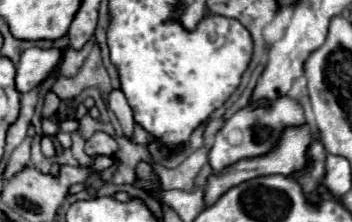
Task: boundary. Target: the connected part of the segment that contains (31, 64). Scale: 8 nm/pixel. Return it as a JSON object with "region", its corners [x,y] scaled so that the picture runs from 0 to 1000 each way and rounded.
{"region":[[[114,212],[74,221],[45,311],[45,401],[57,419],[74,419],[108,392],[170,284],[170,257],[176,257],[170,221],[114,221]]]}

